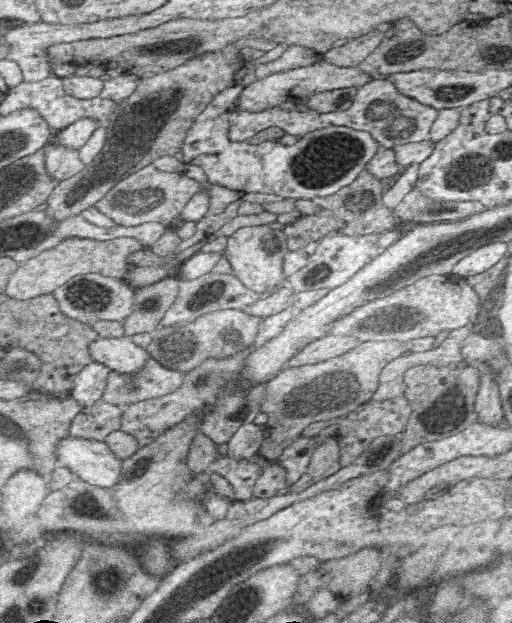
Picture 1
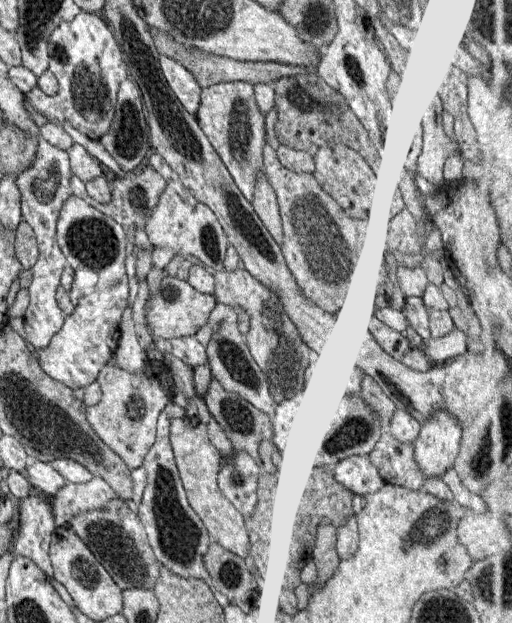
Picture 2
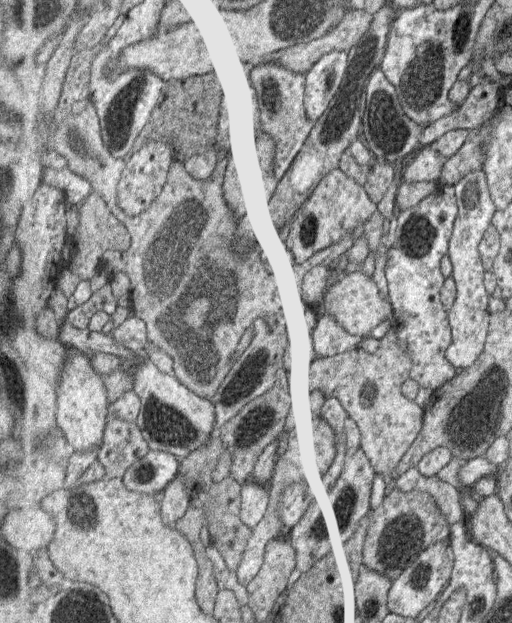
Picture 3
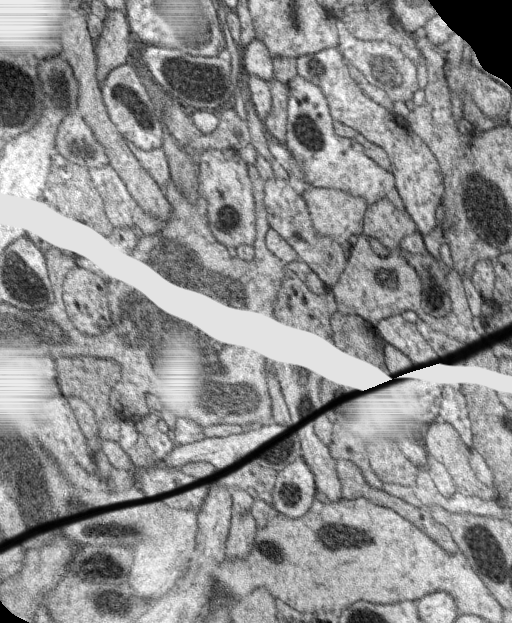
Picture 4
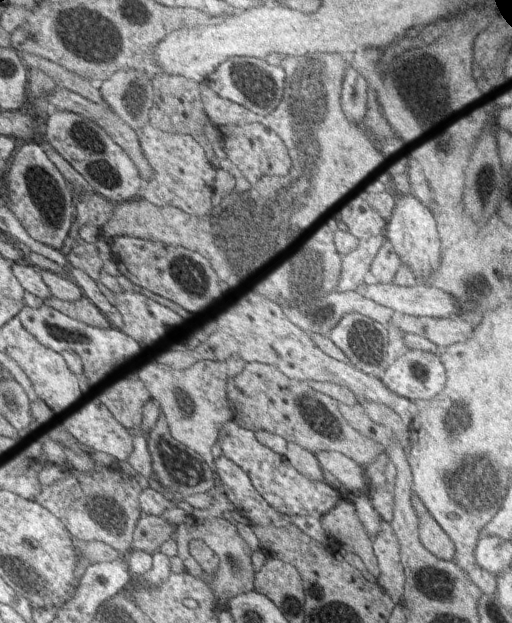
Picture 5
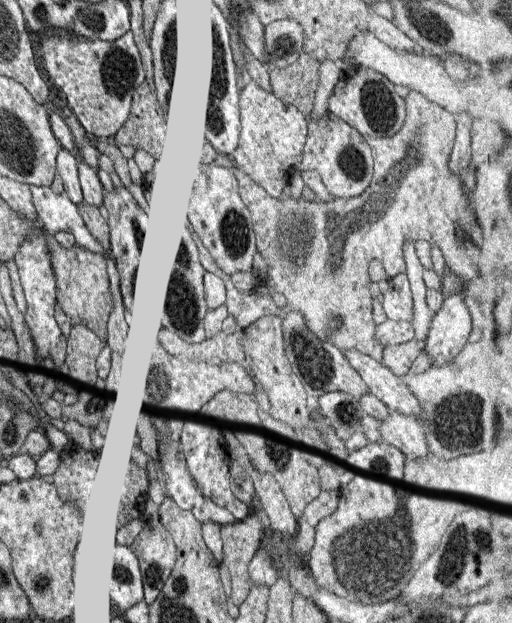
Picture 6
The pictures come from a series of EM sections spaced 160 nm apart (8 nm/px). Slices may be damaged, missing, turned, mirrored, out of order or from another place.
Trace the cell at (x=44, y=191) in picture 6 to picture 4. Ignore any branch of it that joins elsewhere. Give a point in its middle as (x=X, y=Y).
(x=330, y=161)

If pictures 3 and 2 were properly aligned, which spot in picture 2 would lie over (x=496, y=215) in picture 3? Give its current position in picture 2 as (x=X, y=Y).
(x=14, y=215)

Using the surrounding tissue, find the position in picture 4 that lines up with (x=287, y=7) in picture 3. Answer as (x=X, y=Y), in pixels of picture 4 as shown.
(x=48, y=93)

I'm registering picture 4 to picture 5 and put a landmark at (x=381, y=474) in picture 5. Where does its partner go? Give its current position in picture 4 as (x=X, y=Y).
(x=389, y=471)

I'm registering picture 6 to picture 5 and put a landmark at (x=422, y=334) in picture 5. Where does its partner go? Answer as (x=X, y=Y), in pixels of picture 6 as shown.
(x=399, y=443)

